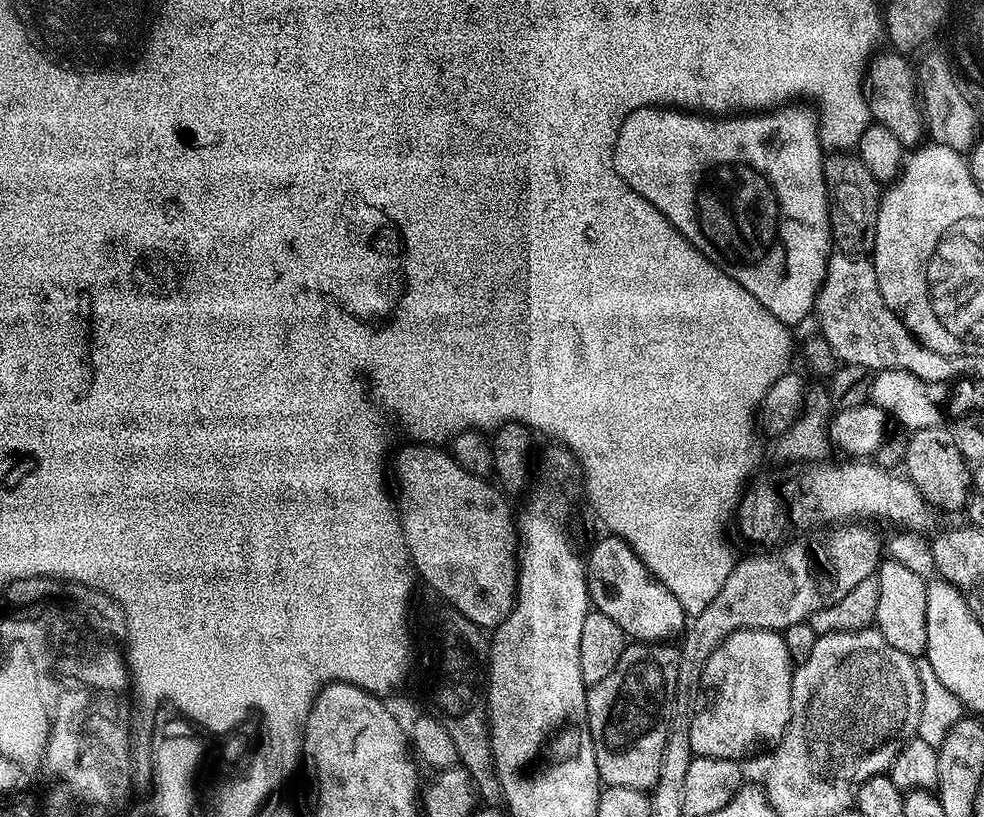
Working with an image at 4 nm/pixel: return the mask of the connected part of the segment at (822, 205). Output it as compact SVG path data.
M788 102L783 106L777 106L767 114L700 114L702 116L691 116L688 112L679 112L676 108L669 106L653 106L651 108L639 108L634 110L622 122L618 130L618 142L614 146L614 166L619 176L626 181L646 202L658 206L662 214L674 227L686 237L700 252L706 254L716 263L722 271L734 282L738 282L774 318L778 318L783 324L795 326L800 324L804 319L813 315L816 307L816 296L820 293L822 282L826 278L828 269L828 258L834 250L834 243L831 232L831 221L828 218L828 196L827 186L823 176L823 164L825 153L822 151L822 141L820 139L820 129L822 127L821 117L814 107L807 108L804 102Z

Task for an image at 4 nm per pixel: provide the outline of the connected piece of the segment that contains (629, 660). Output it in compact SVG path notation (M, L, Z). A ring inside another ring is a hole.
M668 642L629 643L613 672L587 689L586 714L590 738L594 742L594 758L598 762L601 781L609 788L626 786L650 790L658 782L658 766L662 766L662 750L666 750L668 721L672 718L672 706L676 702L676 687L680 685L681 649L672 646Z

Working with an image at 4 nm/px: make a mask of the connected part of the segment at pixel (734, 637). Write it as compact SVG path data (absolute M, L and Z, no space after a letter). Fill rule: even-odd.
M743 628L726 637L716 647L700 675L698 695L694 700L694 711L690 722L690 746L696 756L726 758L737 762L751 754L763 744L775 745L784 739L784 731L790 714L790 690L794 665L790 654L786 654L786 642L778 632Z

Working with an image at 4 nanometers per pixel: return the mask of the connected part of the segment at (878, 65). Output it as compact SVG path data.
M877 51L864 69L864 96L868 99L868 115L873 121L893 131L894 138L898 138L900 144L916 146L921 143L920 135L923 137L926 132L918 103L916 73L913 65L908 65L909 57L905 53L887 51Z

